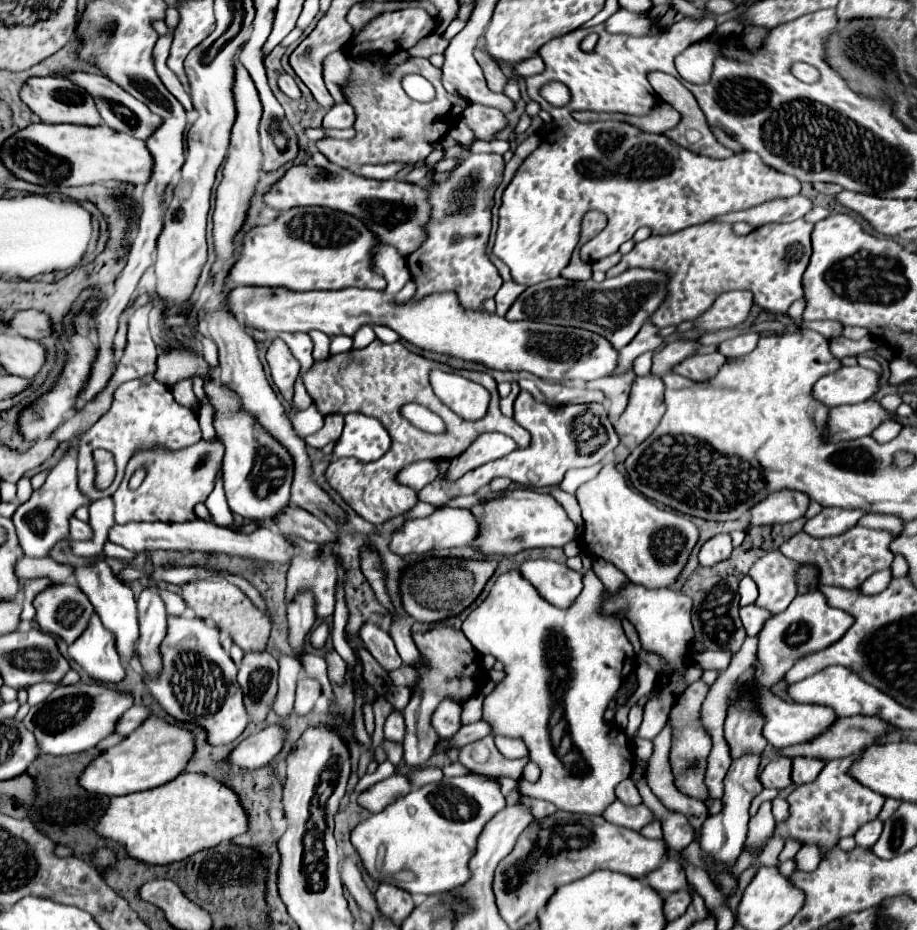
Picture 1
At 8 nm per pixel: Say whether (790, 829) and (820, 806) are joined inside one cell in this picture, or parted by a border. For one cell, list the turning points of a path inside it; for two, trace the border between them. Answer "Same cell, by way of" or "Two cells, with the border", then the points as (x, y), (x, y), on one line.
Same cell, by way of (806, 815)

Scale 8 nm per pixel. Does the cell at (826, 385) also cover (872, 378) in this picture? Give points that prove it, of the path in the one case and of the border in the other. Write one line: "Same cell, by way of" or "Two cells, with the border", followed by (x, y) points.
Same cell, by way of (850, 391)

